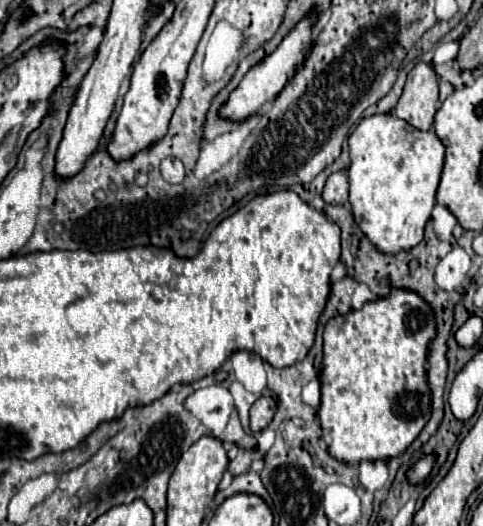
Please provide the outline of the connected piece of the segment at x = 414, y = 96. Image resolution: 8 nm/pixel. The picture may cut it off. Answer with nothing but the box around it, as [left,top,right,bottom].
[395,61,439,131]

